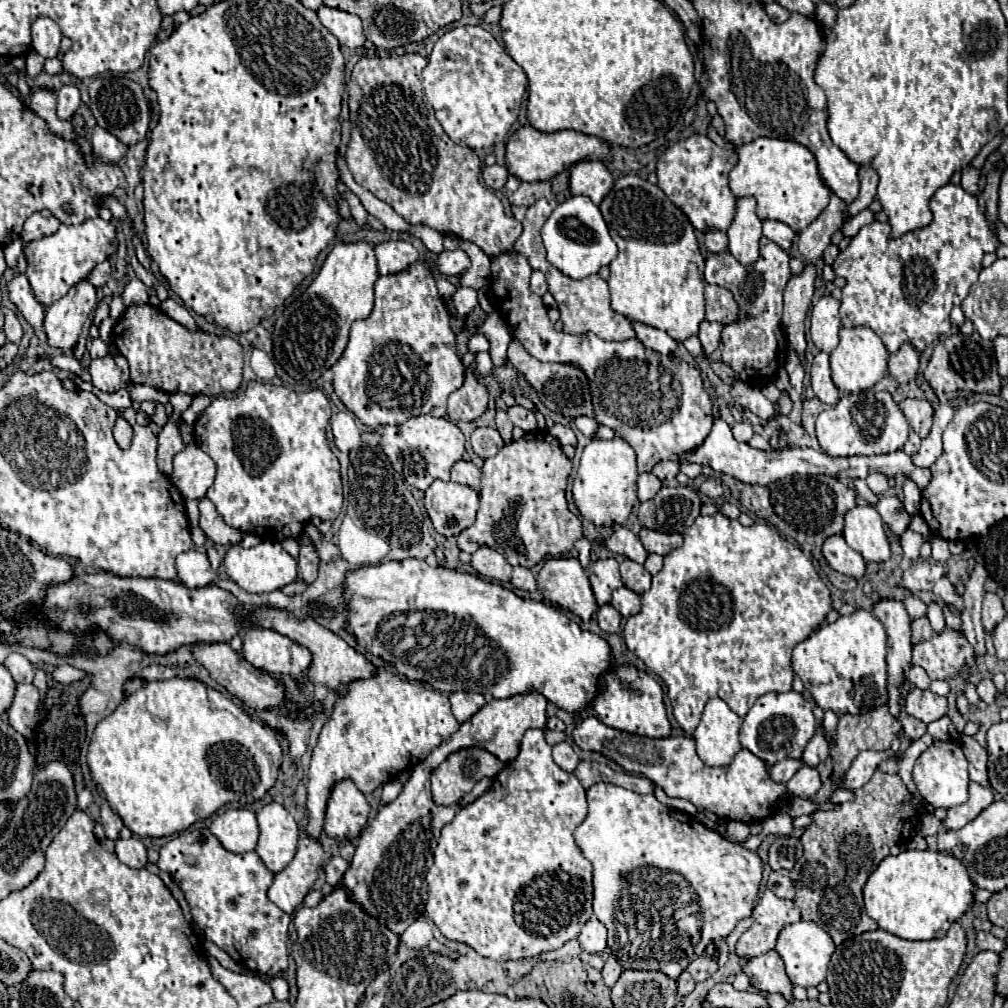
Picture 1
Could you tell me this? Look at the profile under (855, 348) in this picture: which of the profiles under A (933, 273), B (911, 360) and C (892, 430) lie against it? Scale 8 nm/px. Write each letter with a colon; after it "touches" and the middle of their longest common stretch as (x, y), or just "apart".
A: touches (873, 332)
B: touches (887, 364)
C: touches (856, 392)

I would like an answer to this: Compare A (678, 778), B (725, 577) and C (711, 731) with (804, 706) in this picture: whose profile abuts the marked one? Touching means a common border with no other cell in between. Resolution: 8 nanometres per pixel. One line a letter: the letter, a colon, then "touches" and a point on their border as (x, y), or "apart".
A: touches (756, 755)
B: touches (765, 694)
C: touches (738, 734)

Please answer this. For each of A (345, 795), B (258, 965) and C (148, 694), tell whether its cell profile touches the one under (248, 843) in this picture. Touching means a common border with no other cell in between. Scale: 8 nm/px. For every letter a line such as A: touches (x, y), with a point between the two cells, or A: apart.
A: apart
B: touches (226, 848)
C: touches (227, 806)

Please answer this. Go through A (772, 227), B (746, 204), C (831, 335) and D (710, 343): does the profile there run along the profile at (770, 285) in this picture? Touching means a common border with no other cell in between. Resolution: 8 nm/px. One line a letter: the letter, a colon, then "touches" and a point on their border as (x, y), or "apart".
A: touches (775, 243)
B: touches (747, 264)
C: apart
D: touches (720, 335)

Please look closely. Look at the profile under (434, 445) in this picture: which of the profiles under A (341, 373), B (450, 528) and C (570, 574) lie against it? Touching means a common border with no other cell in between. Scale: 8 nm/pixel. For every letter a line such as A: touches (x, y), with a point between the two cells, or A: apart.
A: touches (415, 416)
B: touches (436, 480)
C: apart

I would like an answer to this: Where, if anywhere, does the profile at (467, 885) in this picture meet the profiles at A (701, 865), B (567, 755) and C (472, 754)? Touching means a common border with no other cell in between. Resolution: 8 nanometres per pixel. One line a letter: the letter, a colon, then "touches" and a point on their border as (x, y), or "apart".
A: touches (583, 854)
B: touches (558, 764)
C: touches (498, 772)

